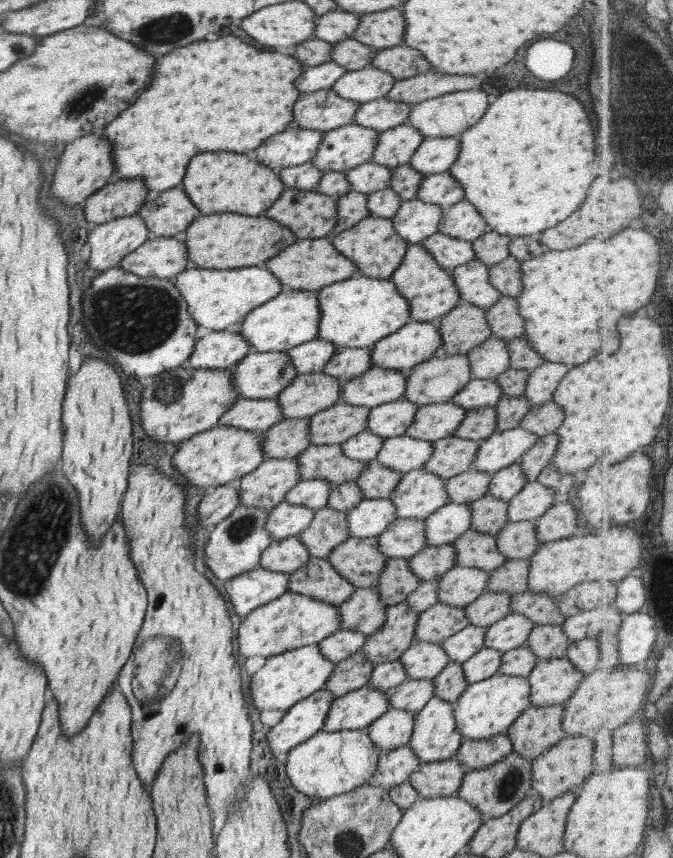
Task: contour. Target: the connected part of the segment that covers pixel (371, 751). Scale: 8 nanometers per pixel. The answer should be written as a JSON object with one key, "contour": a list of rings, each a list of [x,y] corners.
{"contour":[[[368,728],[358,730],[320,730],[313,737],[289,750],[285,771],[291,785],[315,801],[341,795],[368,783],[377,767],[382,751],[375,747]]]}

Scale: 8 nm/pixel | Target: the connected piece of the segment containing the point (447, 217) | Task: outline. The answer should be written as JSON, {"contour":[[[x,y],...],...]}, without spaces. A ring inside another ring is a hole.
{"contour":[[[465,198],[447,208],[444,207],[437,230],[446,236],[468,241],[476,240],[488,231],[483,216]]]}

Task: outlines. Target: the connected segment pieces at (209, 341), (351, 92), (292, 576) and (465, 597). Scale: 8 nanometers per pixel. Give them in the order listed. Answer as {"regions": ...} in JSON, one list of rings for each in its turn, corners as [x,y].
{"regions":[[[[235,329],[218,330],[197,339],[187,366],[230,370],[252,351],[252,345]]],[[[368,66],[360,70],[346,71],[331,89],[342,98],[366,103],[386,96],[396,82],[386,70]]],[[[311,557],[302,568],[289,573],[289,590],[341,605],[357,589],[334,570],[330,561]]],[[[454,566],[438,579],[438,600],[448,606],[468,606],[486,591],[488,577],[488,570]]]]}

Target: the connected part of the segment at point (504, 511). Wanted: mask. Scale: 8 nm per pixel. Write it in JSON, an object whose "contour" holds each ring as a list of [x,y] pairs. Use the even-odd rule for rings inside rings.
{"contour":[[[485,495],[470,505],[472,509],[469,530],[476,530],[482,534],[496,535],[508,520],[508,502]]]}

